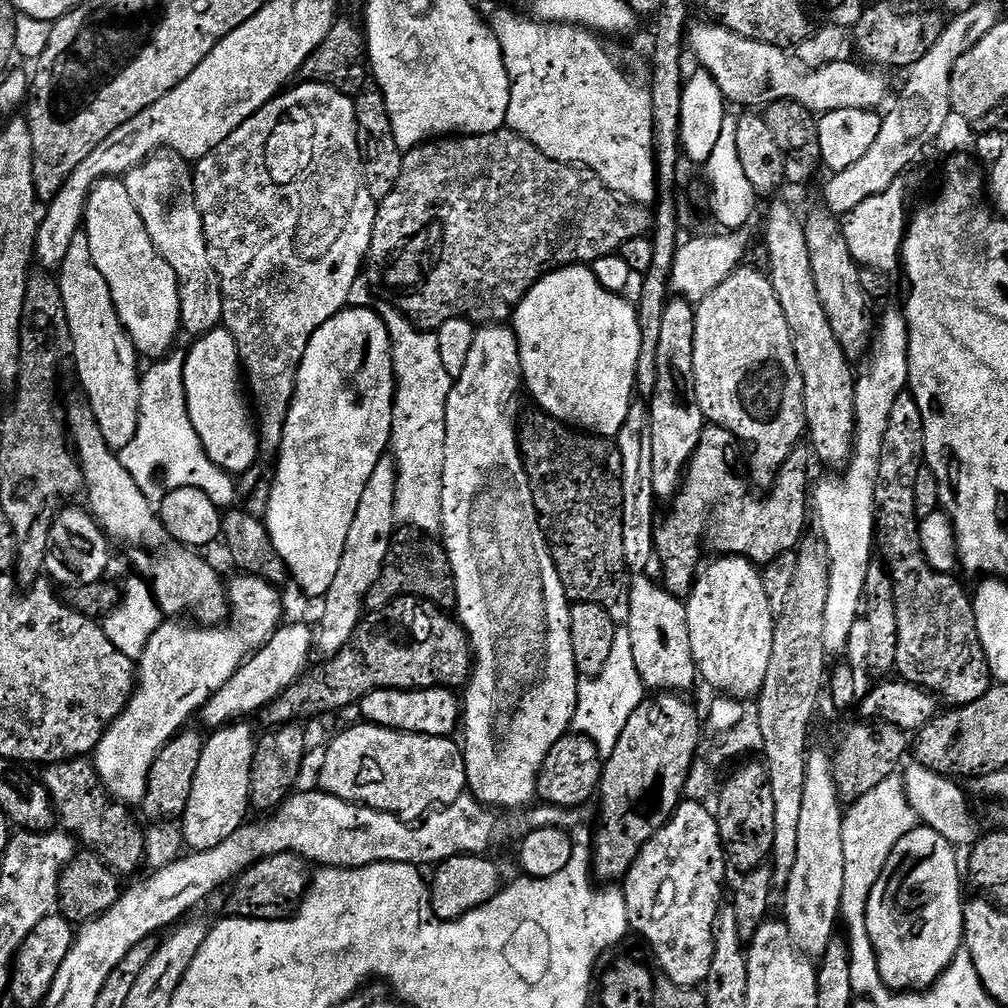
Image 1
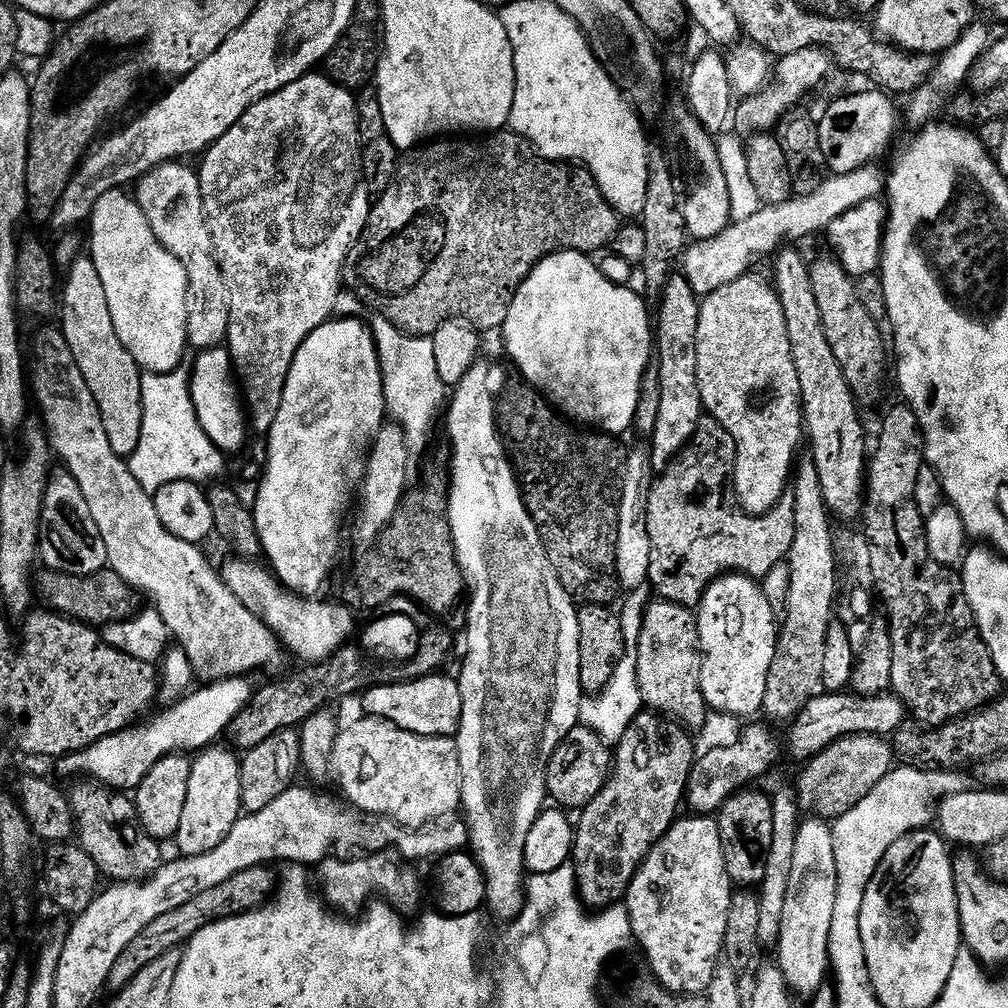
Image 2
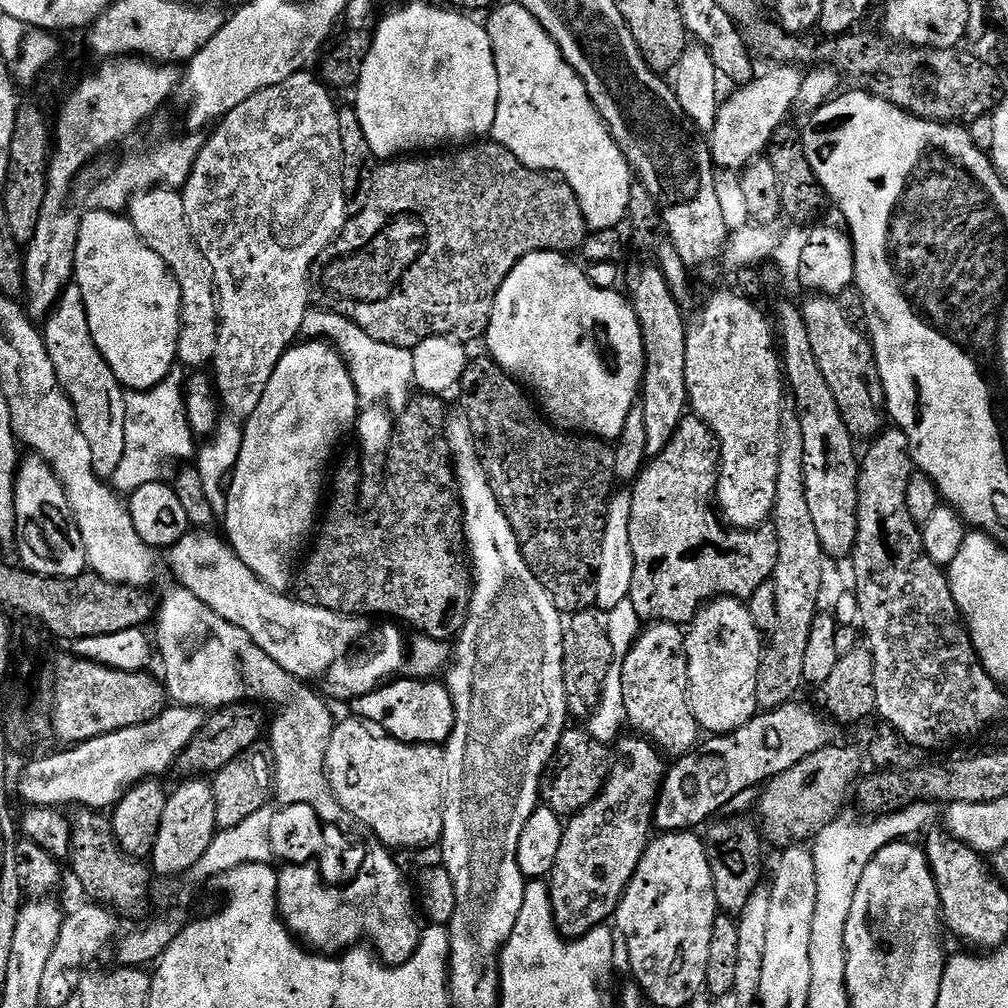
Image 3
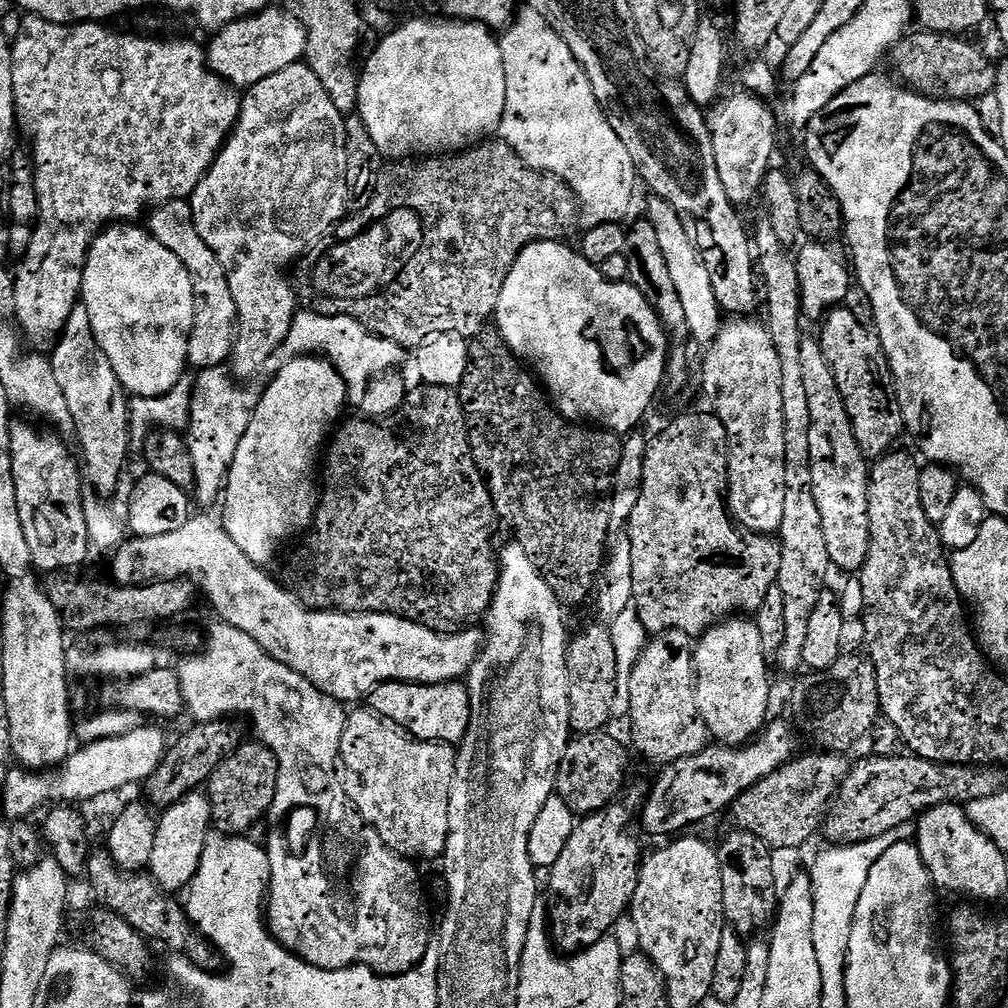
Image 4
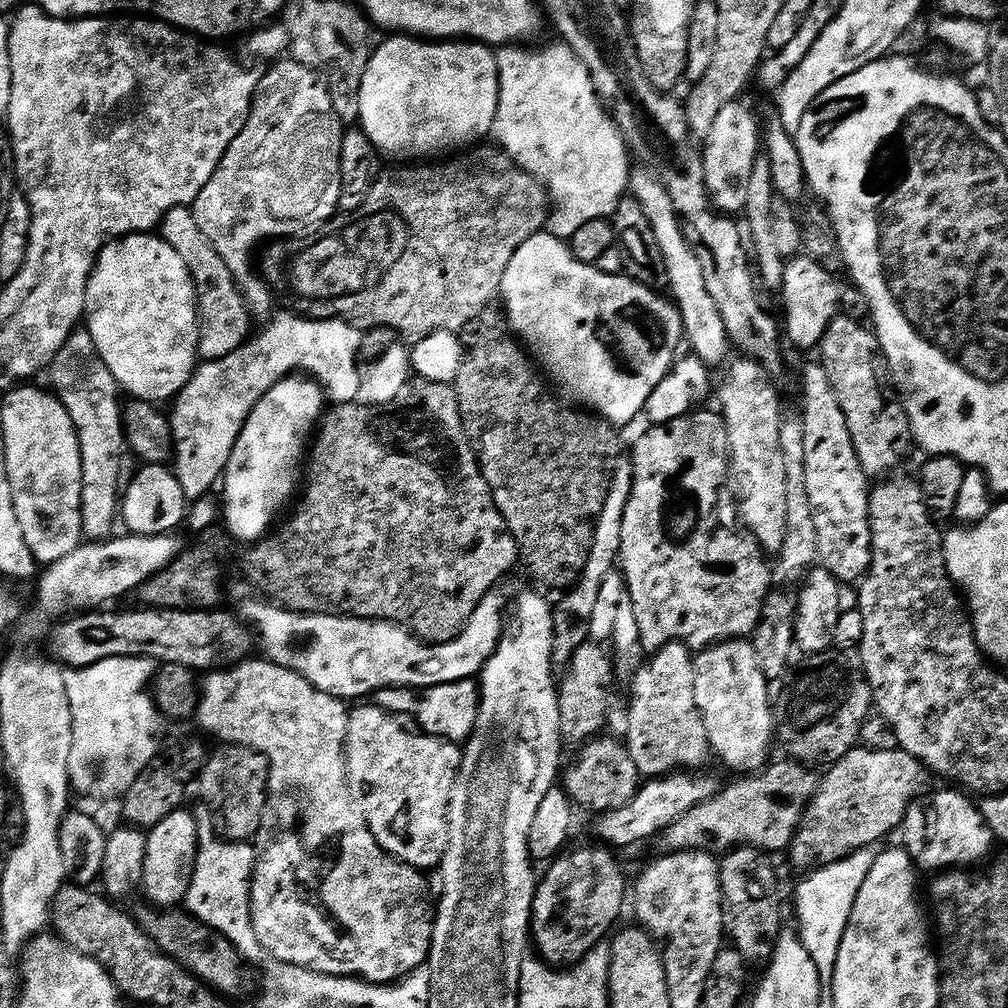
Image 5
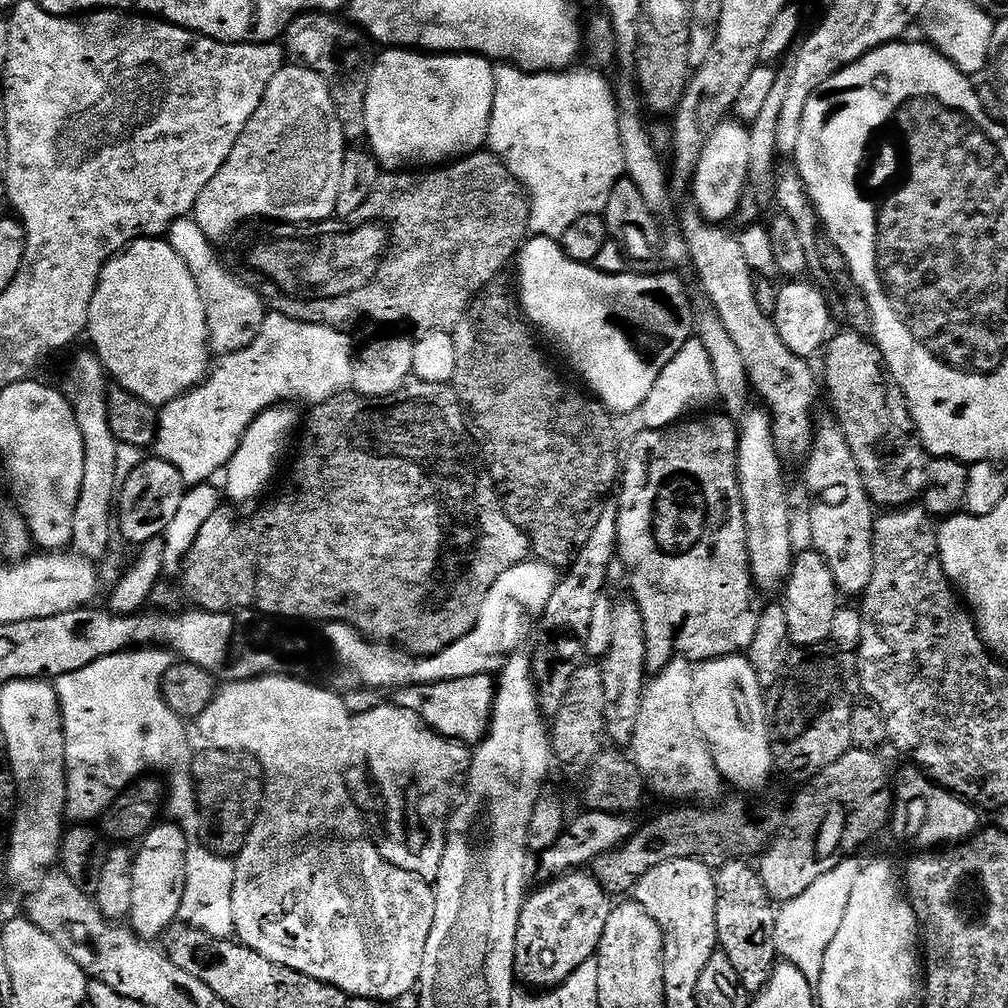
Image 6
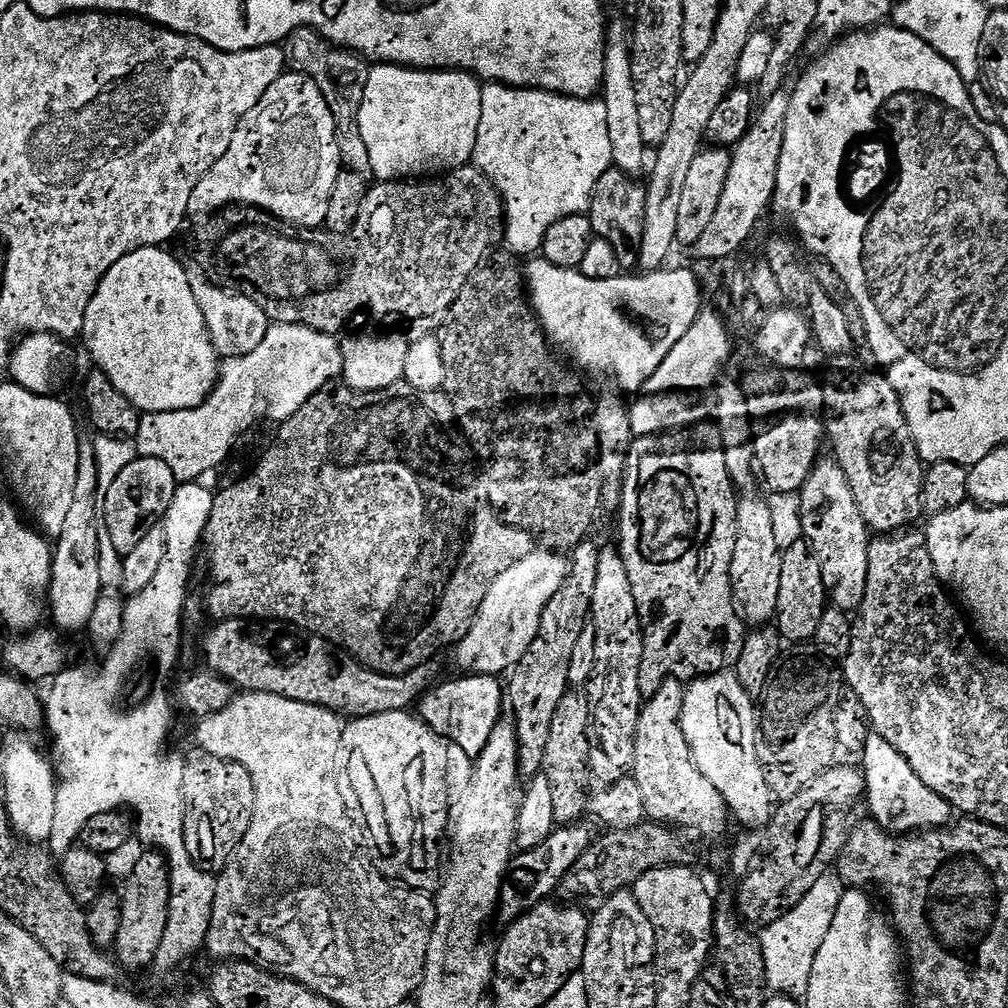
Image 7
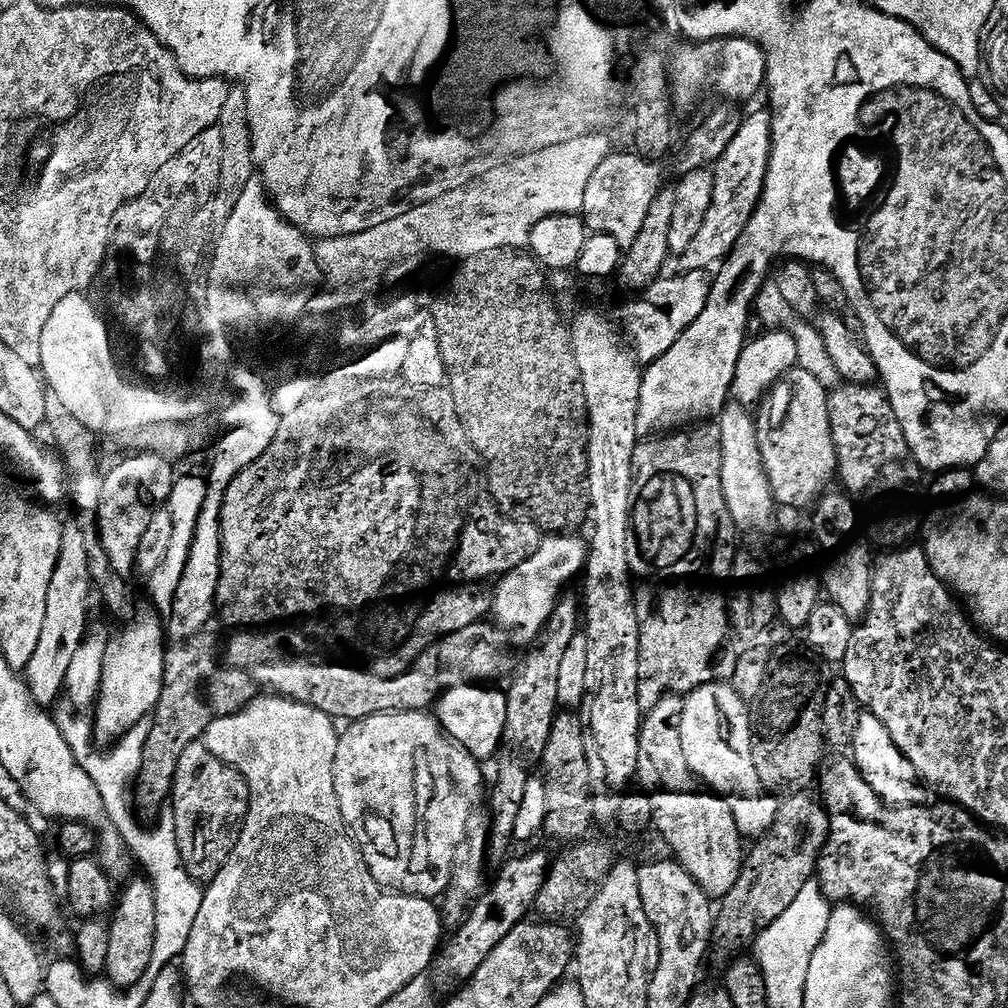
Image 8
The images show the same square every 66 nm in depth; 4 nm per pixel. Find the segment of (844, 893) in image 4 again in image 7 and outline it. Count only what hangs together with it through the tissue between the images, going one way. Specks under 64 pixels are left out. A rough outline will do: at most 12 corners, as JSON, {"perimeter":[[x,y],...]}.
{"perimeter":[[825,874],[763,929],[773,985],[807,989],[838,910]]}

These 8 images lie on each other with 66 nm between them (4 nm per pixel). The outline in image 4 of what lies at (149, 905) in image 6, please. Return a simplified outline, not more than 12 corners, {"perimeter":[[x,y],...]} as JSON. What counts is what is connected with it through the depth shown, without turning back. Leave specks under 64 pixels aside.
{"perimeter":[[203,791],[163,809],[148,868],[157,886],[191,884],[214,828]]}

